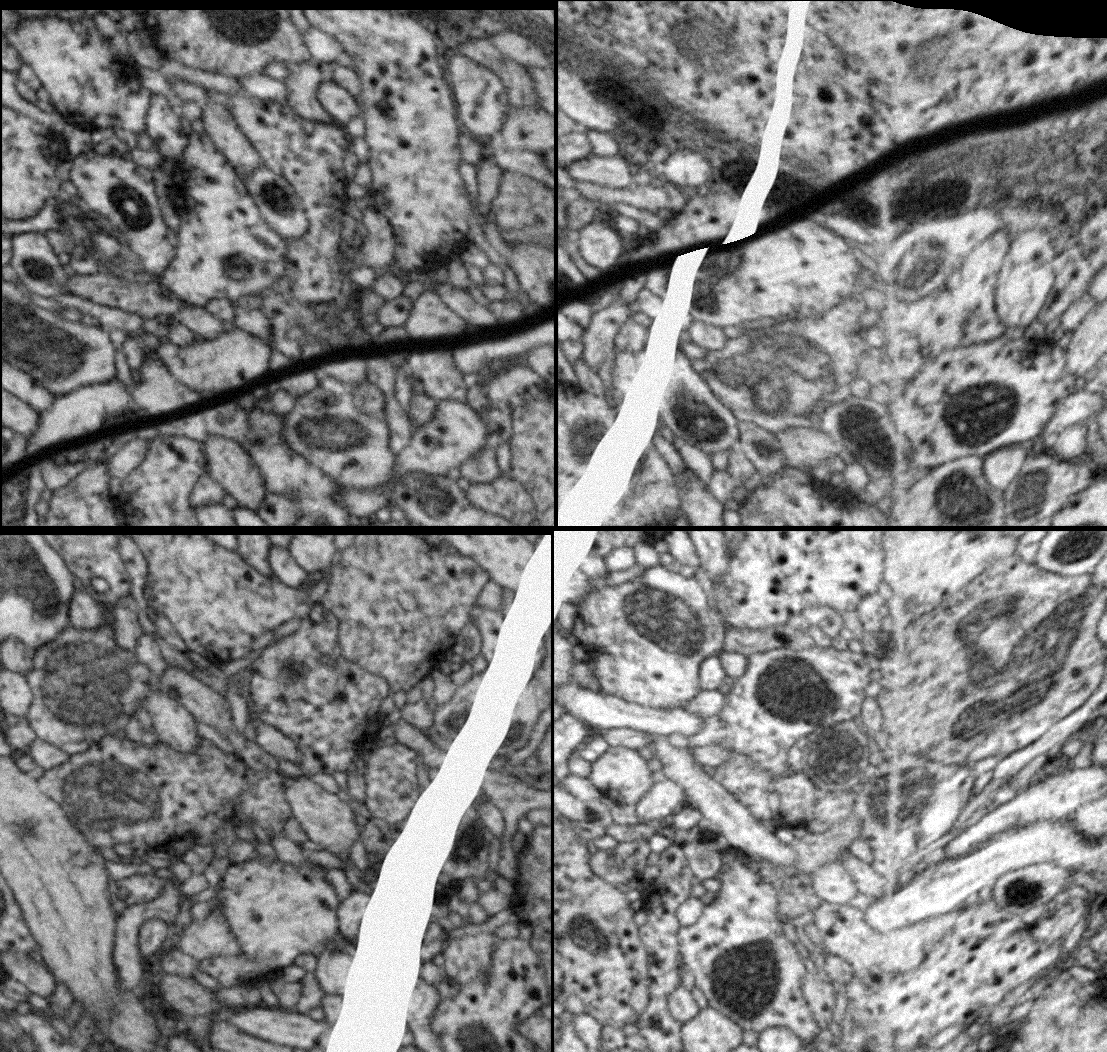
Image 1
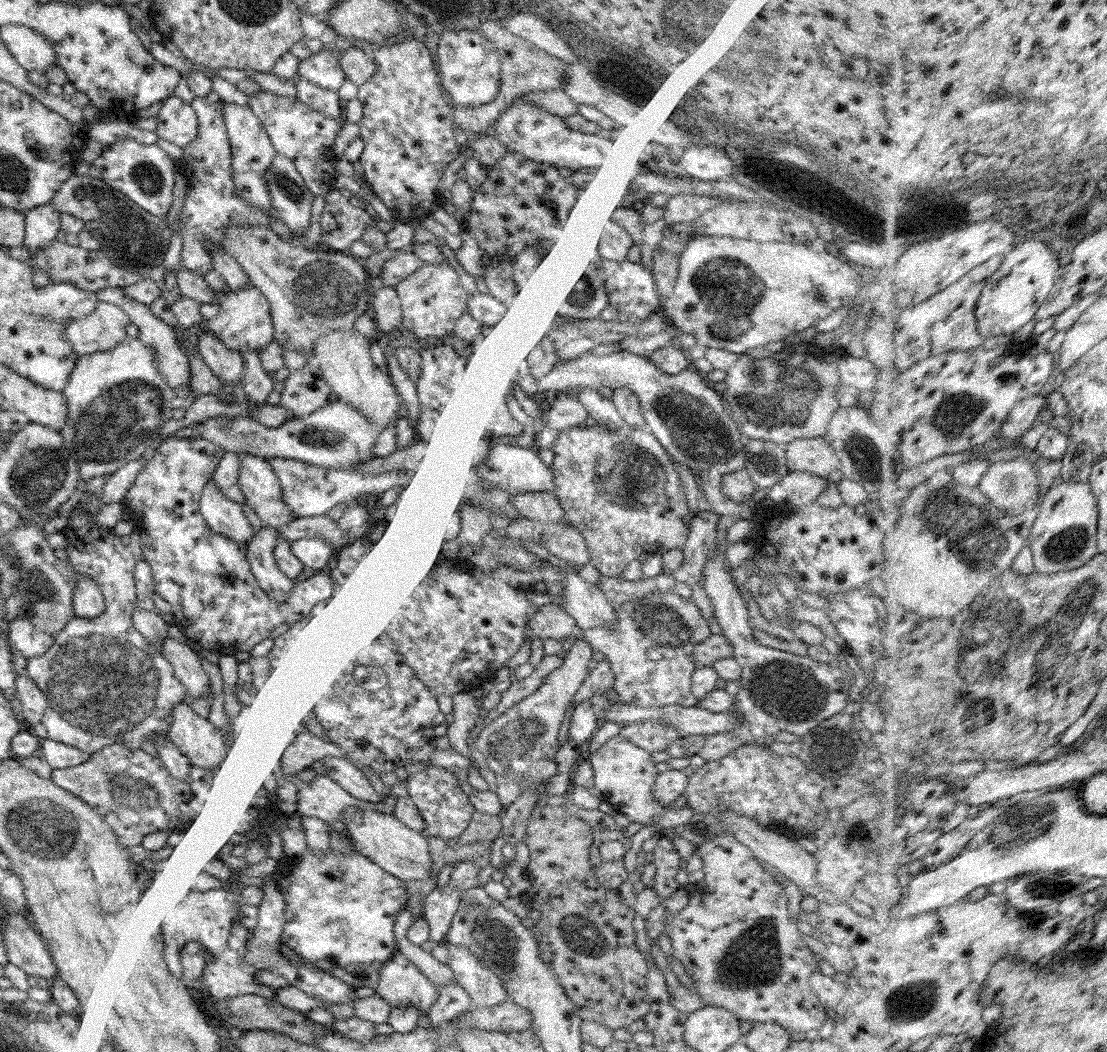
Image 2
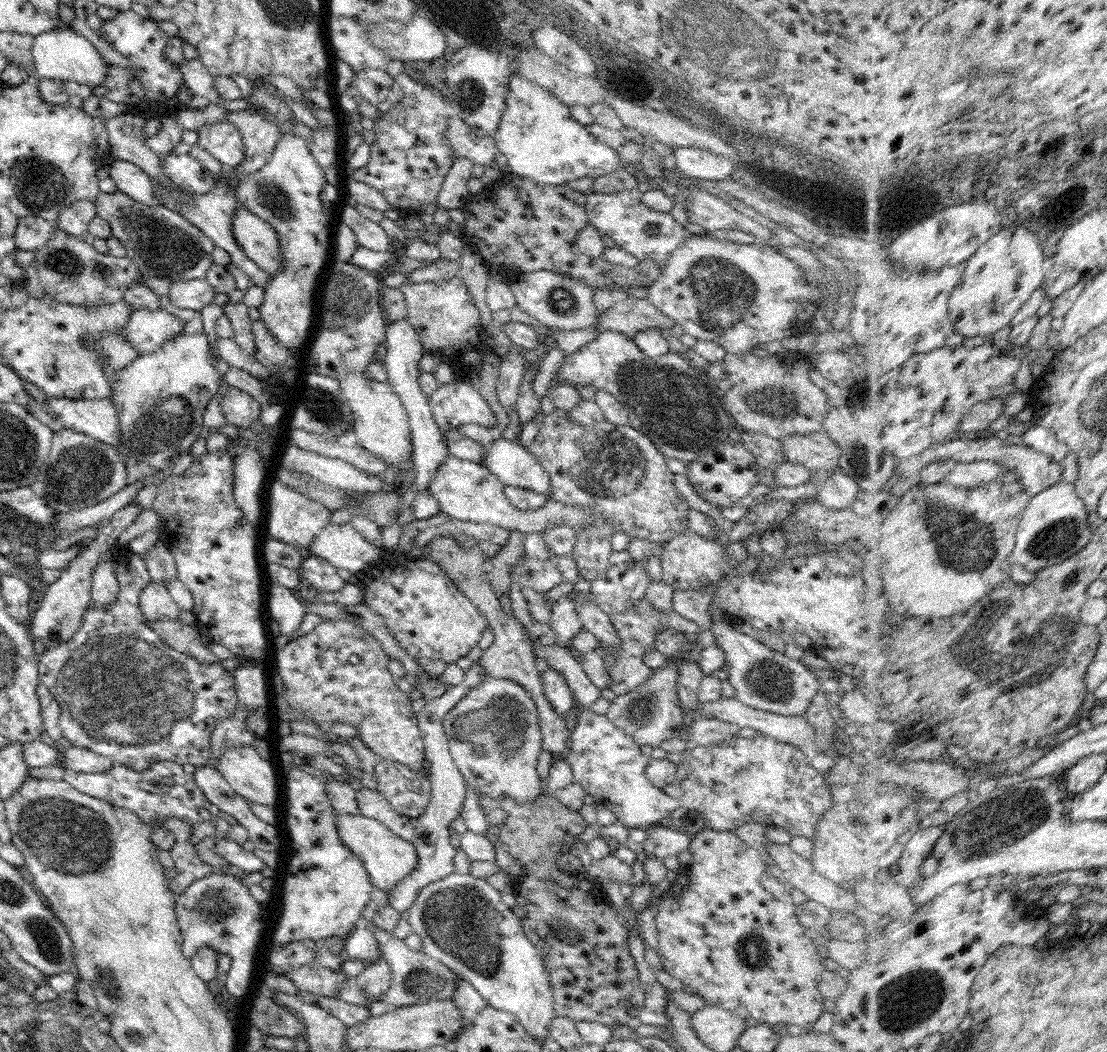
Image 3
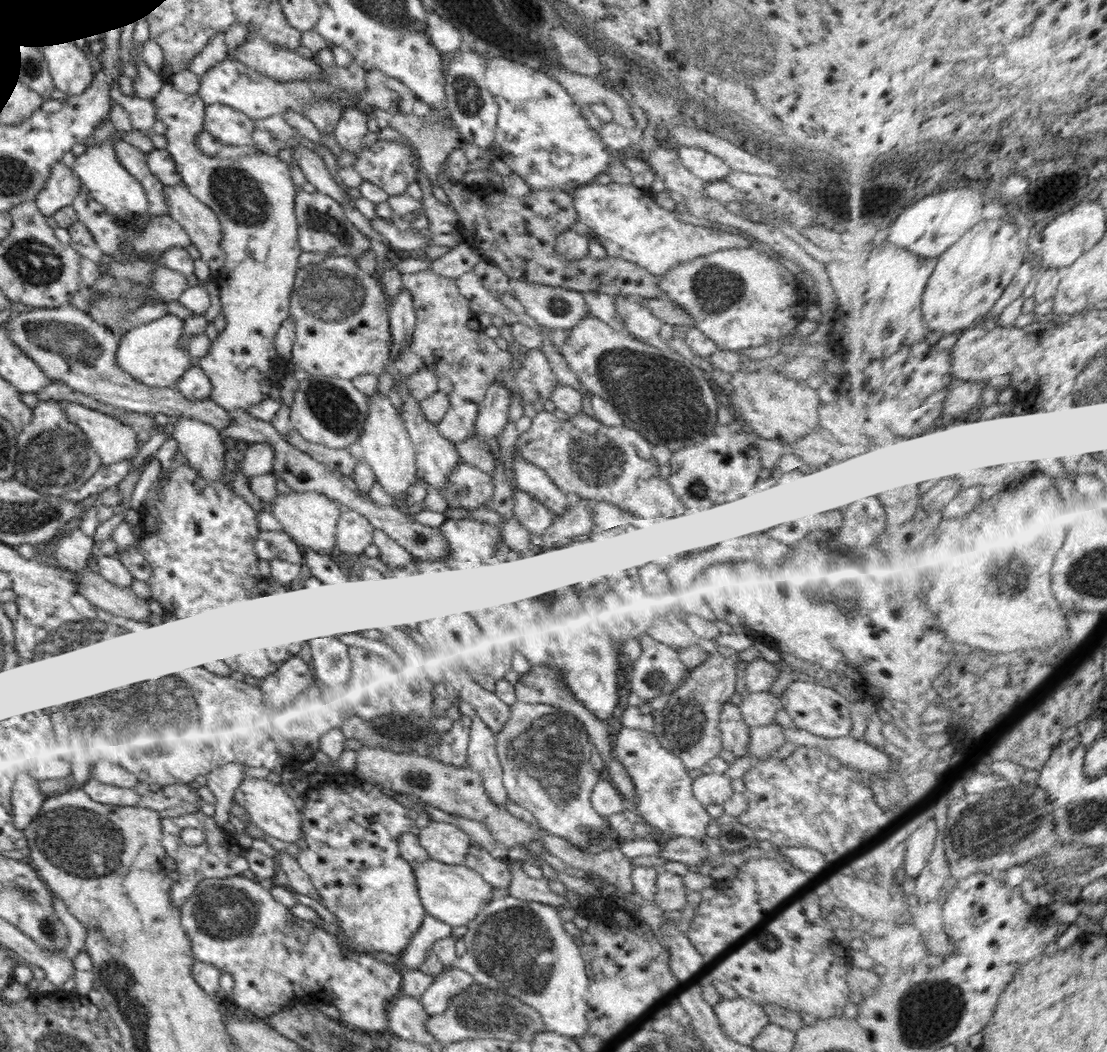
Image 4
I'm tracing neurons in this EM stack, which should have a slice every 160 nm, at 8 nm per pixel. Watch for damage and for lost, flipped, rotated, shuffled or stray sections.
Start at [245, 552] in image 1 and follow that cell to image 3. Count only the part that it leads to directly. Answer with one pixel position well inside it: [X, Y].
[288, 611]

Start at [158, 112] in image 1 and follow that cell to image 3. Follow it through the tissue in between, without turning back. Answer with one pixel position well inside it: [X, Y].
[223, 140]

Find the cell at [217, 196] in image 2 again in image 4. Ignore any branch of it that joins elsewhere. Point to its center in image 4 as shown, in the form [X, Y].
[230, 126]

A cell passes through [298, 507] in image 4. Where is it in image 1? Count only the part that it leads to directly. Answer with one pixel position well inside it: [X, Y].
[230, 465]

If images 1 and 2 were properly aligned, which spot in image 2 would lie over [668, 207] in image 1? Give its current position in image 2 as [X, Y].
[676, 196]

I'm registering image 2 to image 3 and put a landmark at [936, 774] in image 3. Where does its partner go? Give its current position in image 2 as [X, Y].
[953, 783]

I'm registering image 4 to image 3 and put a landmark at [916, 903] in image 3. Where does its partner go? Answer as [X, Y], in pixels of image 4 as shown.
[932, 902]

